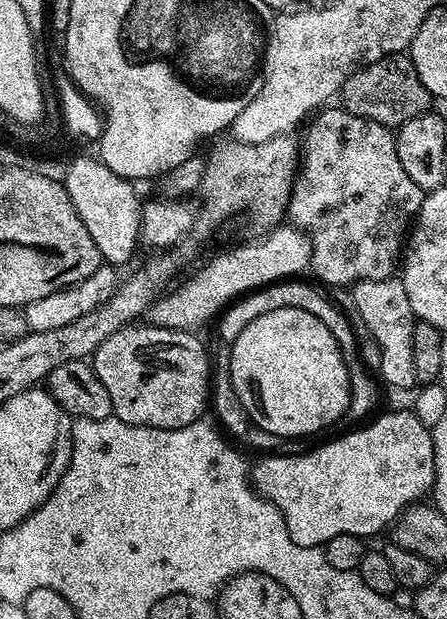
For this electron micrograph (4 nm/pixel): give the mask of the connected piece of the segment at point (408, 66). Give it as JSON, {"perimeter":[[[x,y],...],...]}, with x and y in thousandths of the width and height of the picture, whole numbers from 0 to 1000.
{"perimeter":[[[906,84],[870,87],[864,94],[823,100],[776,123],[758,147],[761,176],[872,207],[899,204],[911,194],[953,183],[962,176],[960,165],[964,166],[964,155],[946,129],[937,129],[937,116],[928,116],[924,95]]]}

